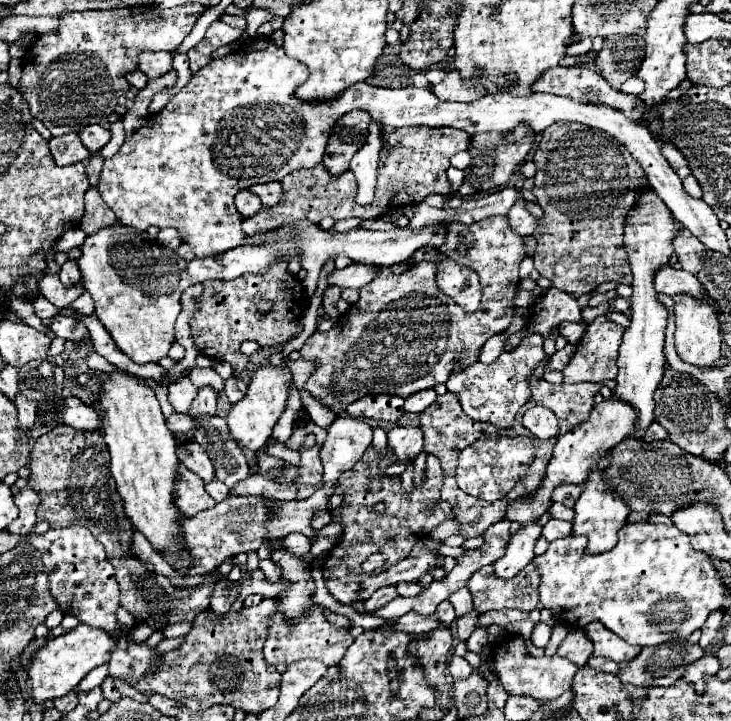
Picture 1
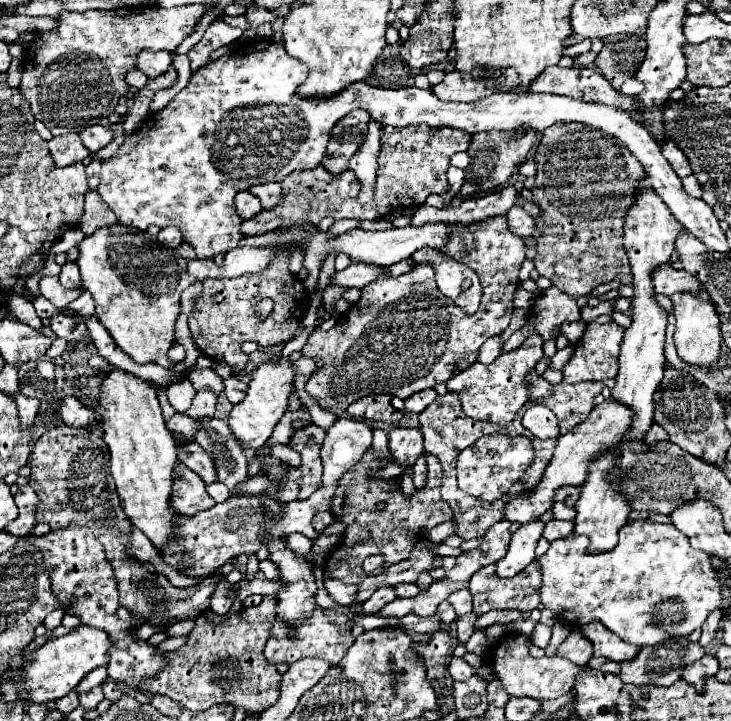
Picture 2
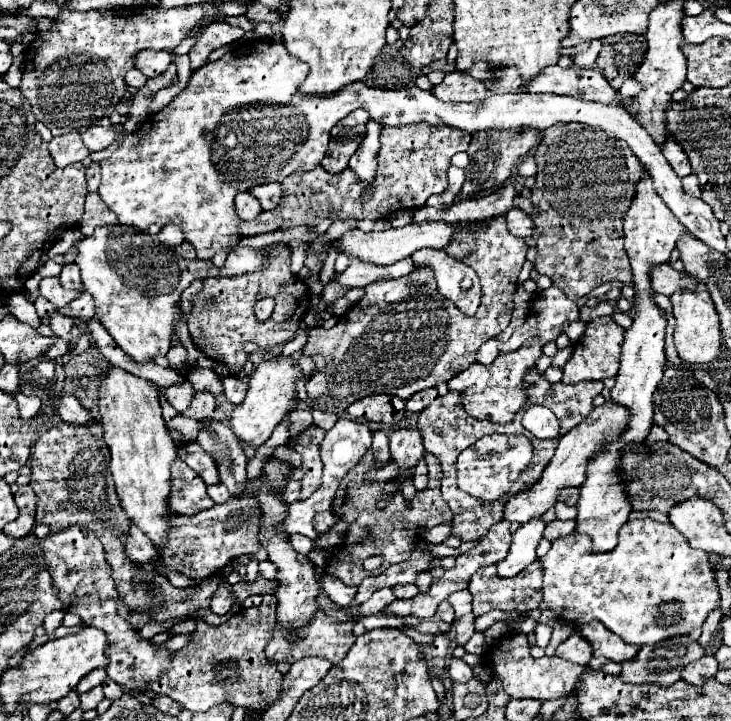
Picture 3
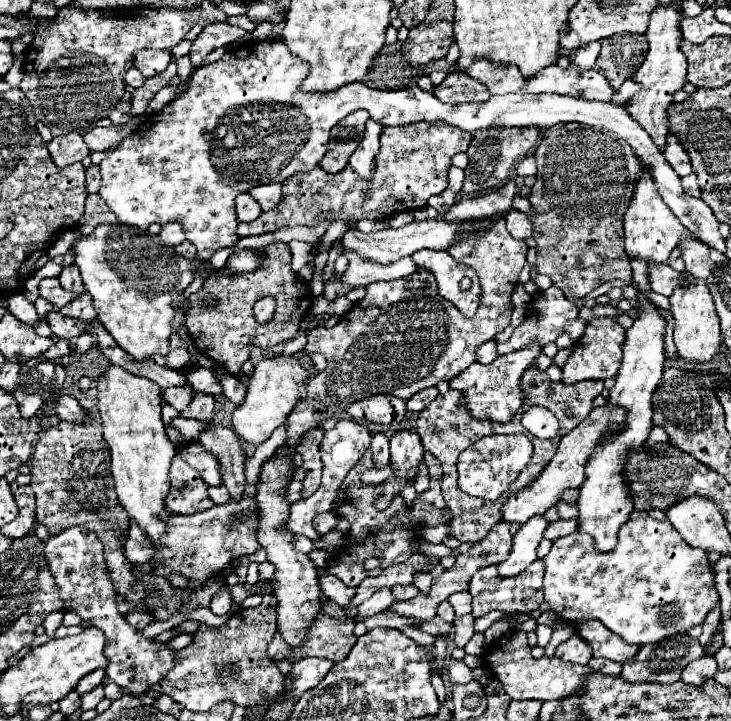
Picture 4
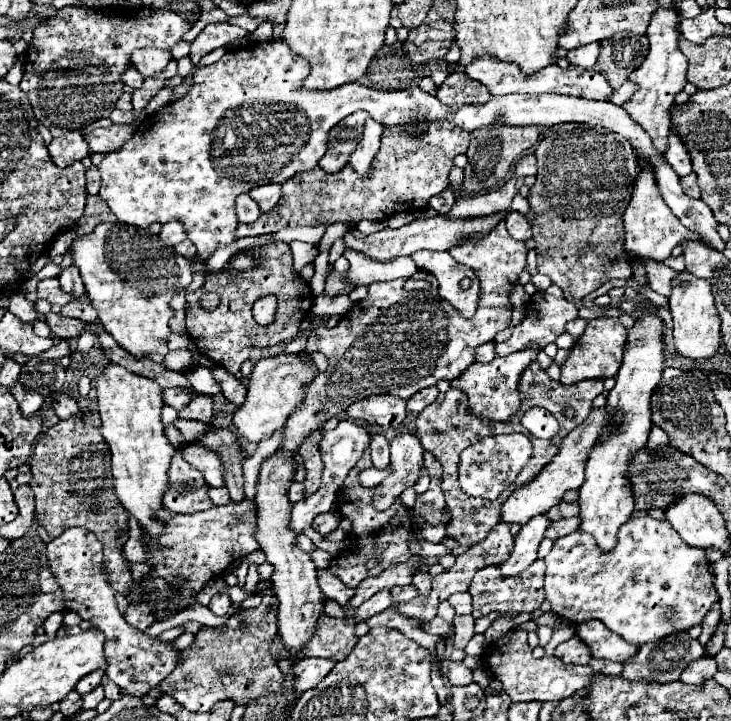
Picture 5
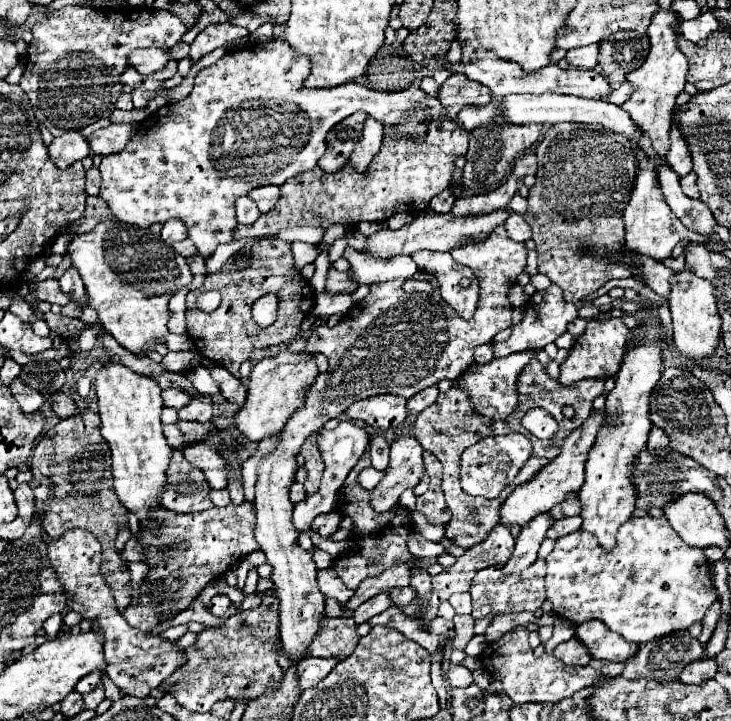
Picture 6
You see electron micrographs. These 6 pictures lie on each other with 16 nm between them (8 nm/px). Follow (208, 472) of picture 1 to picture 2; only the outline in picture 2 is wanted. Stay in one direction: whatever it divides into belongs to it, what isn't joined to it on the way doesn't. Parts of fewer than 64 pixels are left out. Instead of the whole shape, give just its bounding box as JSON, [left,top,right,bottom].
[178,442,216,484]

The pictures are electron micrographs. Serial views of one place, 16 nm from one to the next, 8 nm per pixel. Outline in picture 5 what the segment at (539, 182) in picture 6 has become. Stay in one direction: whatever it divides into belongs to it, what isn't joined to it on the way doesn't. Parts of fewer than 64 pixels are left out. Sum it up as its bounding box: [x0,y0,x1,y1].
[530,124,638,302]

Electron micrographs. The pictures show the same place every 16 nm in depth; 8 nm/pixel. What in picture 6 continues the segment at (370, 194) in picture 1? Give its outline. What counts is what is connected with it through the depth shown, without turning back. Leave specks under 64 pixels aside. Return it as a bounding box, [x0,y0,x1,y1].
[350,118,384,174]

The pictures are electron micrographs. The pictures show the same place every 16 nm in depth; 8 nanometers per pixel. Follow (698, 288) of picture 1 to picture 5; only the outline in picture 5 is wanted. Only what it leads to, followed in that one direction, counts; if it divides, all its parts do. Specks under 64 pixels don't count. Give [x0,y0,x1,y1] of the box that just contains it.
[646,262,678,296]

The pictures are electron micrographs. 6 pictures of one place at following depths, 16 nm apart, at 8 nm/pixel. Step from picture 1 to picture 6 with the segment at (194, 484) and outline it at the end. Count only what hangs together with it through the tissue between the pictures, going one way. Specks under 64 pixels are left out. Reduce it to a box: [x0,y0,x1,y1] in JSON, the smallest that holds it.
[160,450,214,514]

